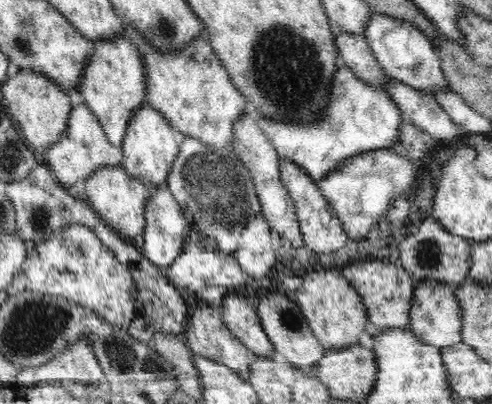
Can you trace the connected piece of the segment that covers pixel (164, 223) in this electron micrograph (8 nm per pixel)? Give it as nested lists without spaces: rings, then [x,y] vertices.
[[[167,185],[150,186],[151,197],[145,203],[146,227],[144,232],[144,249],[142,255],[151,261],[151,264],[167,269],[179,255],[183,254],[184,244],[192,231],[191,225],[183,216],[183,210]]]

